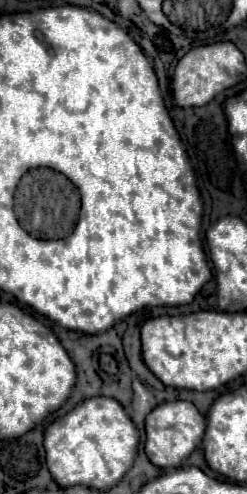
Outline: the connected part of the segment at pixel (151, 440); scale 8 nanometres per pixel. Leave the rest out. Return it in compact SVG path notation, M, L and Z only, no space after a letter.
M170 401L152 409L146 417L146 455L148 459L160 467L180 467L188 455L200 445L204 435L204 417L190 401Z

